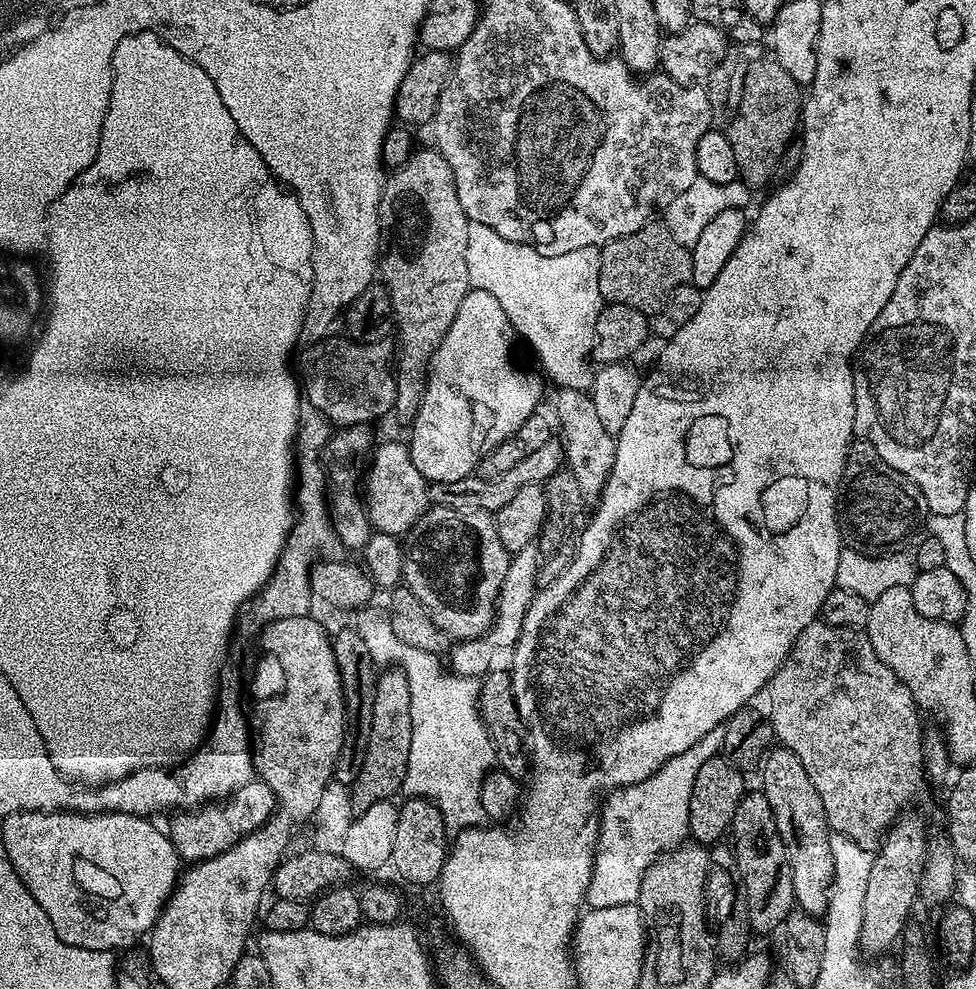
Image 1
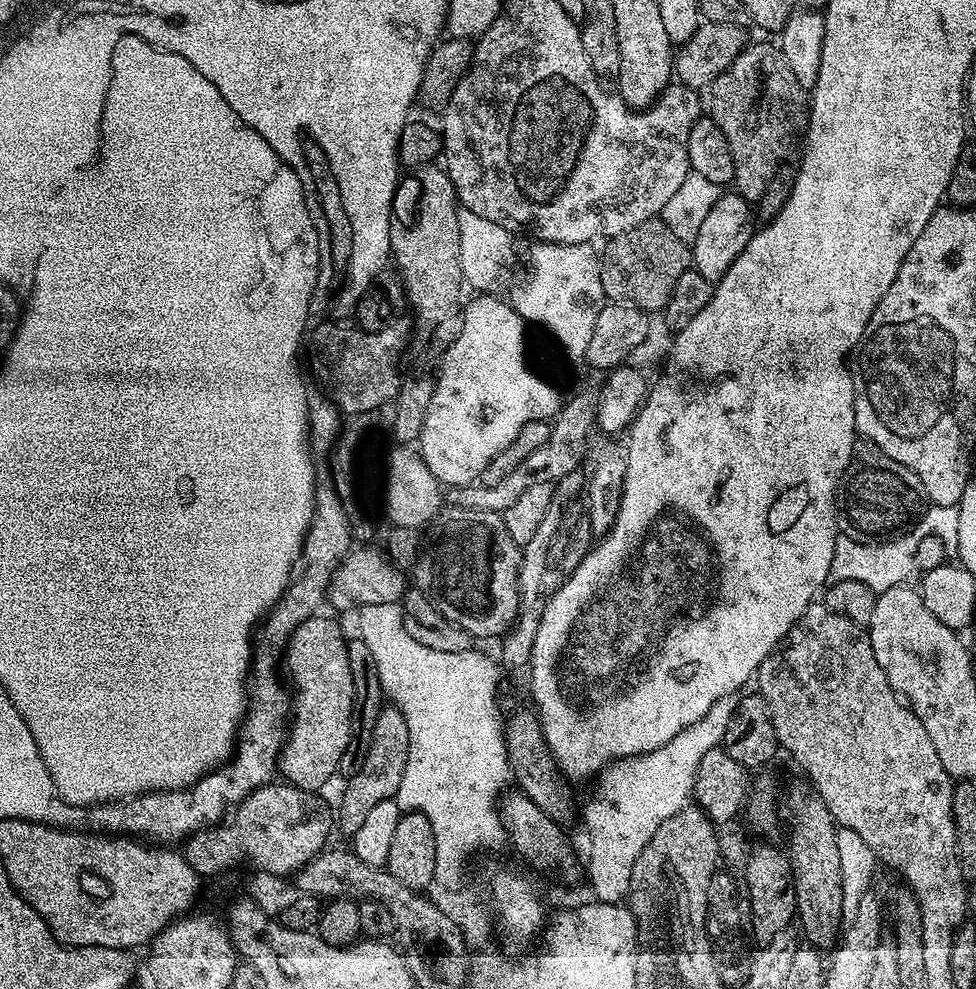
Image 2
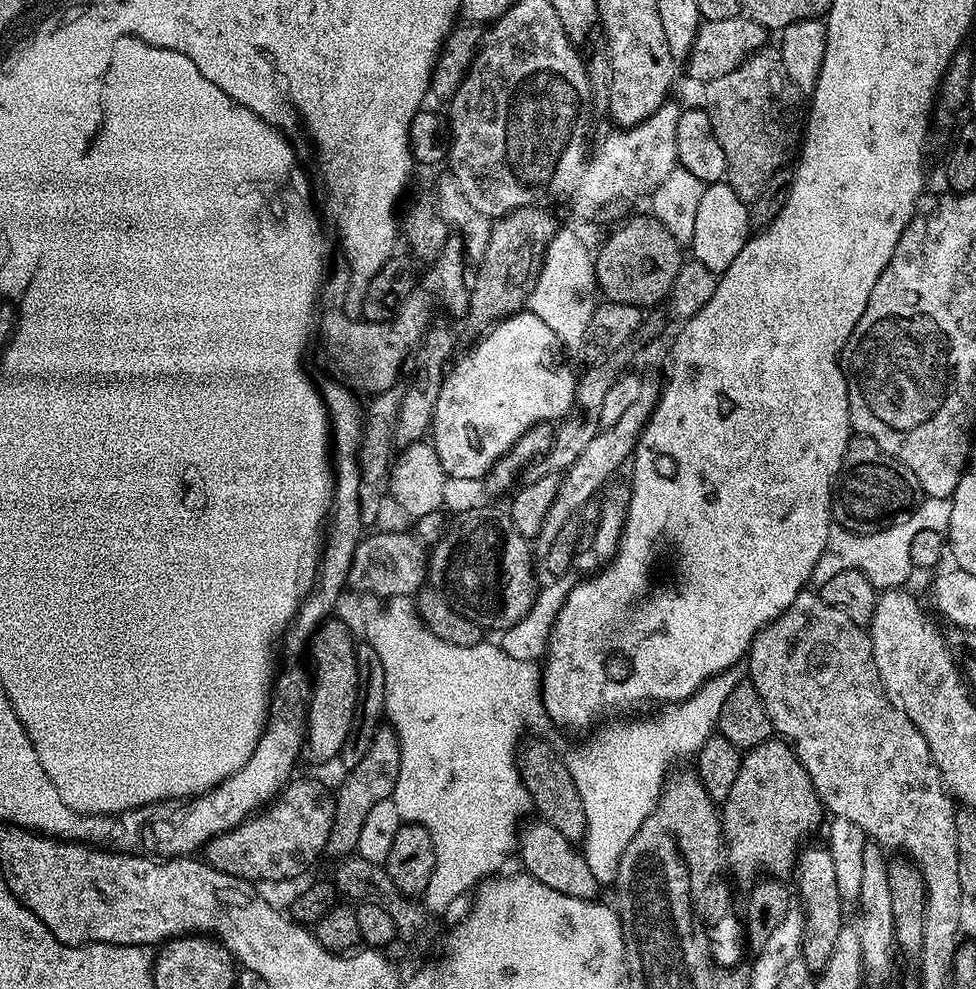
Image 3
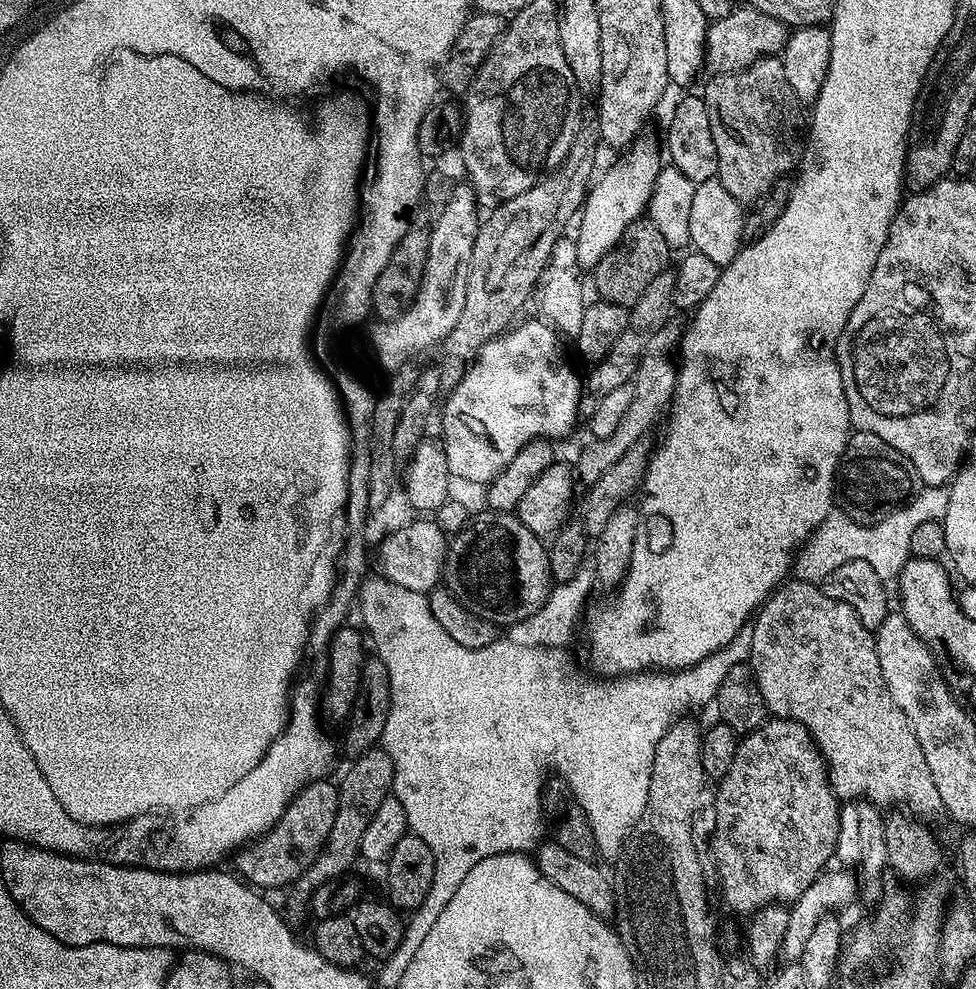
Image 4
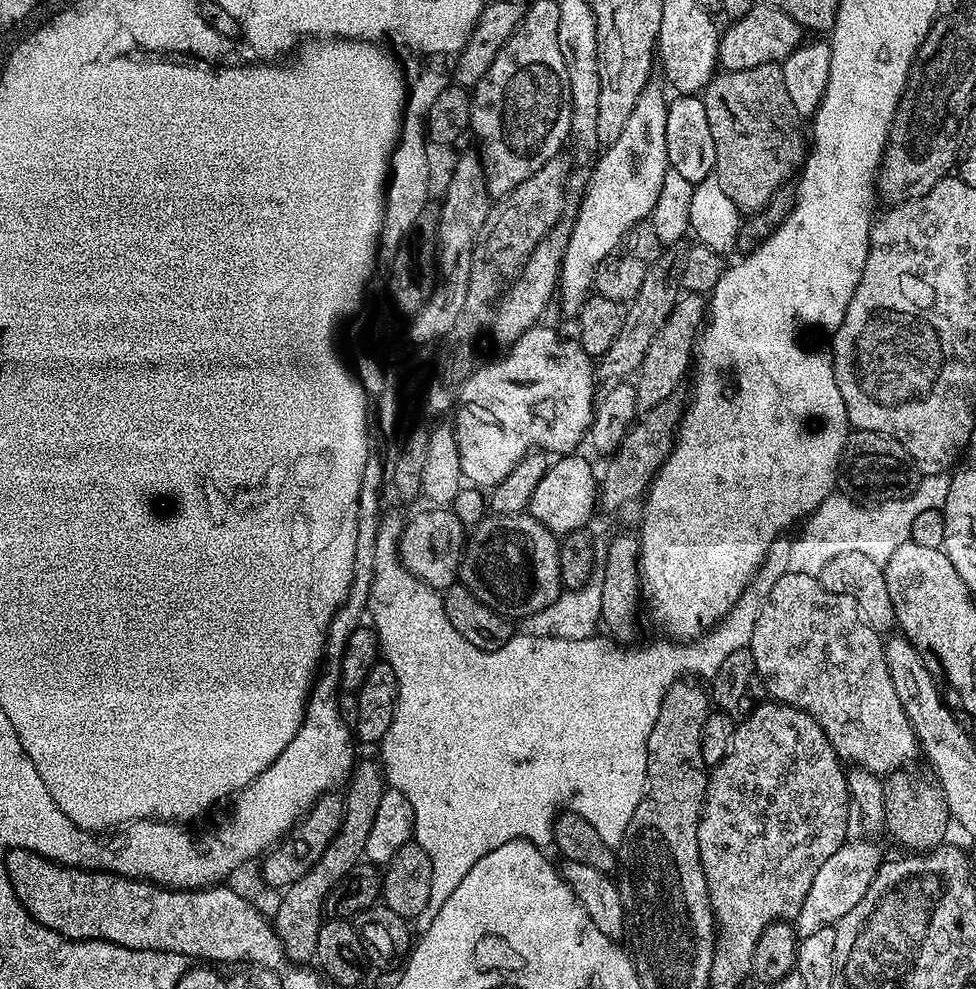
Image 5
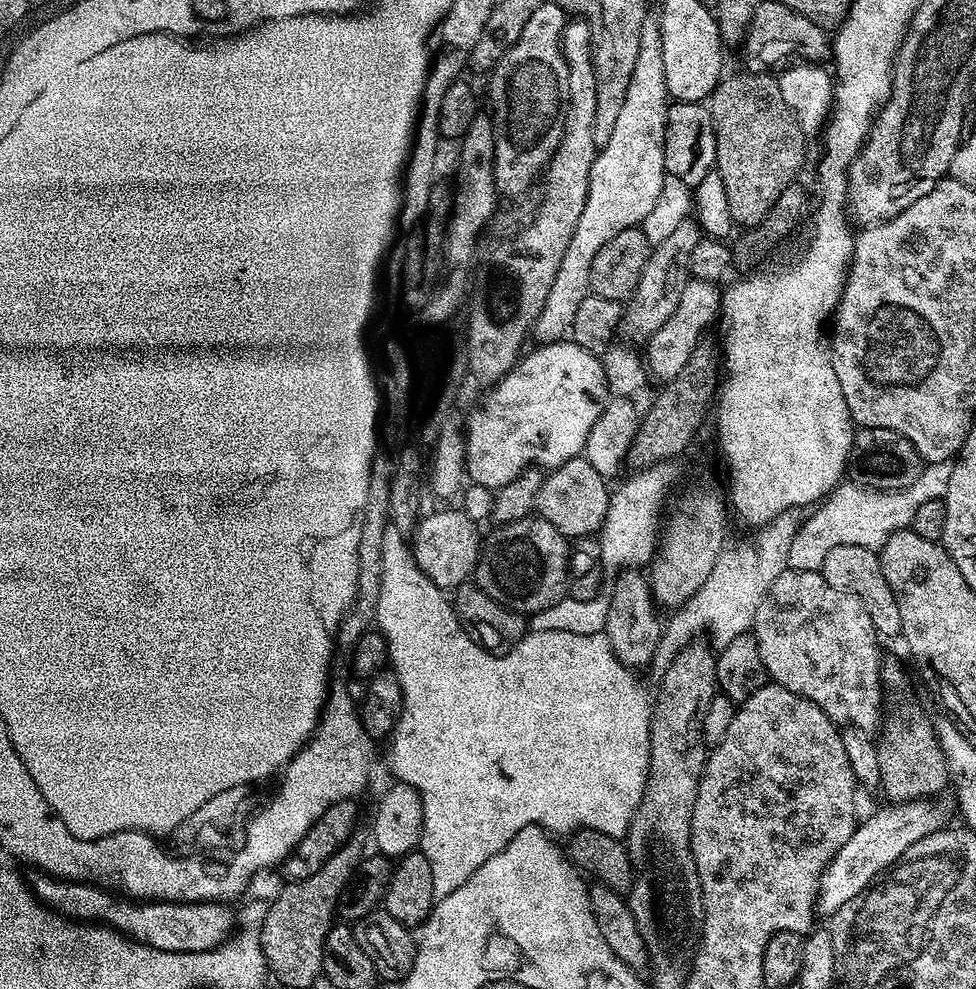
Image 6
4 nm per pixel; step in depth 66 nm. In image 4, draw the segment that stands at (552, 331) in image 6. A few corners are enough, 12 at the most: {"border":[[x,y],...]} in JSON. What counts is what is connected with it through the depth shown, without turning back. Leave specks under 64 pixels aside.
{"border":[[637,138],[599,173],[578,213],[588,270],[645,215],[662,167]]}

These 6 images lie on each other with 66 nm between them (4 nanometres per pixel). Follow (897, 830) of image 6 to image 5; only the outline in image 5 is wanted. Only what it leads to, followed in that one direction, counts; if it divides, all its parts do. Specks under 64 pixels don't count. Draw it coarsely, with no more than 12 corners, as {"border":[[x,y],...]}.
{"border":[[867,839],[822,862],[794,917],[797,937],[850,914],[880,871]]}

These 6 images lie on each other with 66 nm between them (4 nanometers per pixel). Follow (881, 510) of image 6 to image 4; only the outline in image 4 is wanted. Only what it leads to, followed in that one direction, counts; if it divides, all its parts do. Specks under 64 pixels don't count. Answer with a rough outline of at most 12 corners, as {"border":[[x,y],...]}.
{"border":[[921,487],[874,524],[833,510],[794,560],[823,585],[848,560],[895,581],[922,522],[943,521],[948,488]]}

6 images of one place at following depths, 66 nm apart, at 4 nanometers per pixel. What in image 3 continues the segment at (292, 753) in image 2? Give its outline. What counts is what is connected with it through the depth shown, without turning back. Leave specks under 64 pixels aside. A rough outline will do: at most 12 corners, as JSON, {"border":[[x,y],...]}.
{"border":[[329,618],[310,641],[306,756],[335,761],[358,698],[357,641]]}

